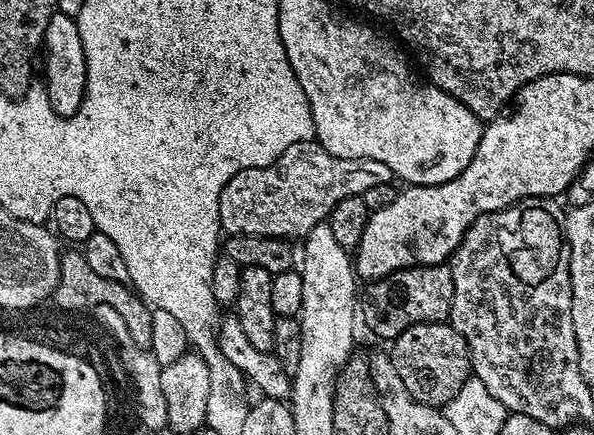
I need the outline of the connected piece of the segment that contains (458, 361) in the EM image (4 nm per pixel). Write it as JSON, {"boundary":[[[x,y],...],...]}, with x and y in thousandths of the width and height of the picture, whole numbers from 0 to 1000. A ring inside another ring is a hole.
{"boundary":[[[731,738],[697,745],[660,782],[655,818],[663,851],[682,883],[689,908],[702,924],[741,938],[766,915],[781,880],[795,864],[793,811],[781,772],[758,740]]]}

